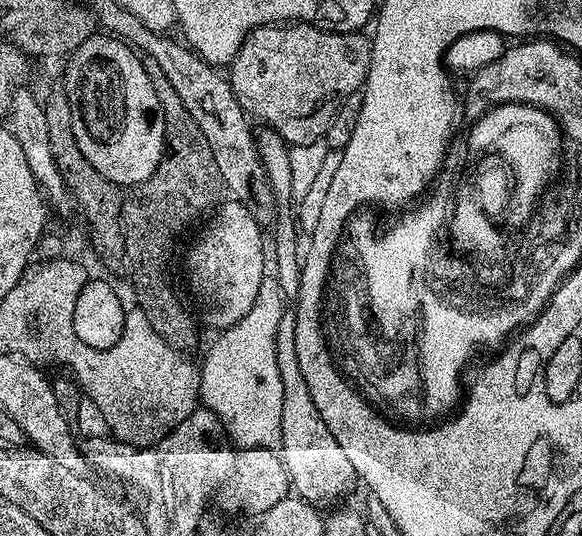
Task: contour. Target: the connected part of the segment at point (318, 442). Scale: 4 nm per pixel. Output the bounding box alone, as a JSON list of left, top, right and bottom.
[275,309,359,505]

